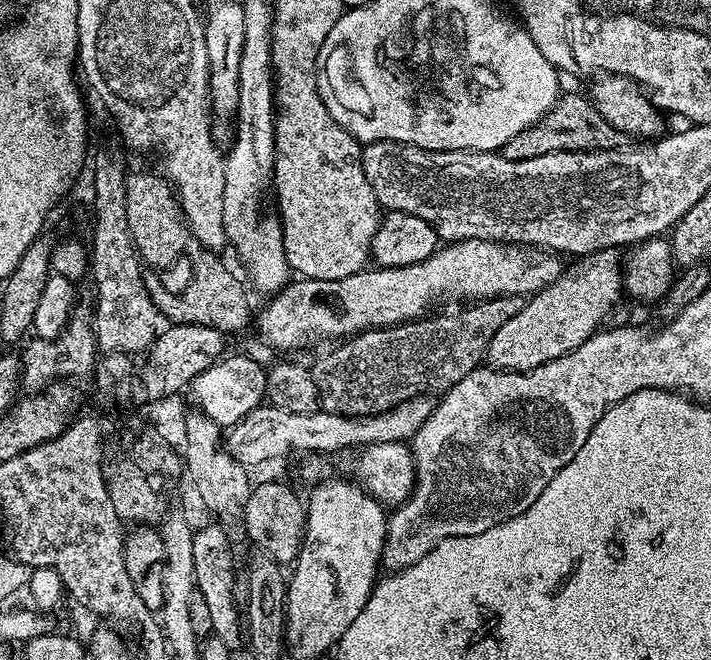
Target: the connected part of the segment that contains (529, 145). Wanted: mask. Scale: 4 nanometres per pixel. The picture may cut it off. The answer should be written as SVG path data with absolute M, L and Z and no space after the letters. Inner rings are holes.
M561 95L540 120L534 122L526 130L502 149L502 155L511 160L525 160L526 158L542 158L542 154L555 152L600 152L603 148L620 148L622 134L598 110L591 99L584 96Z

